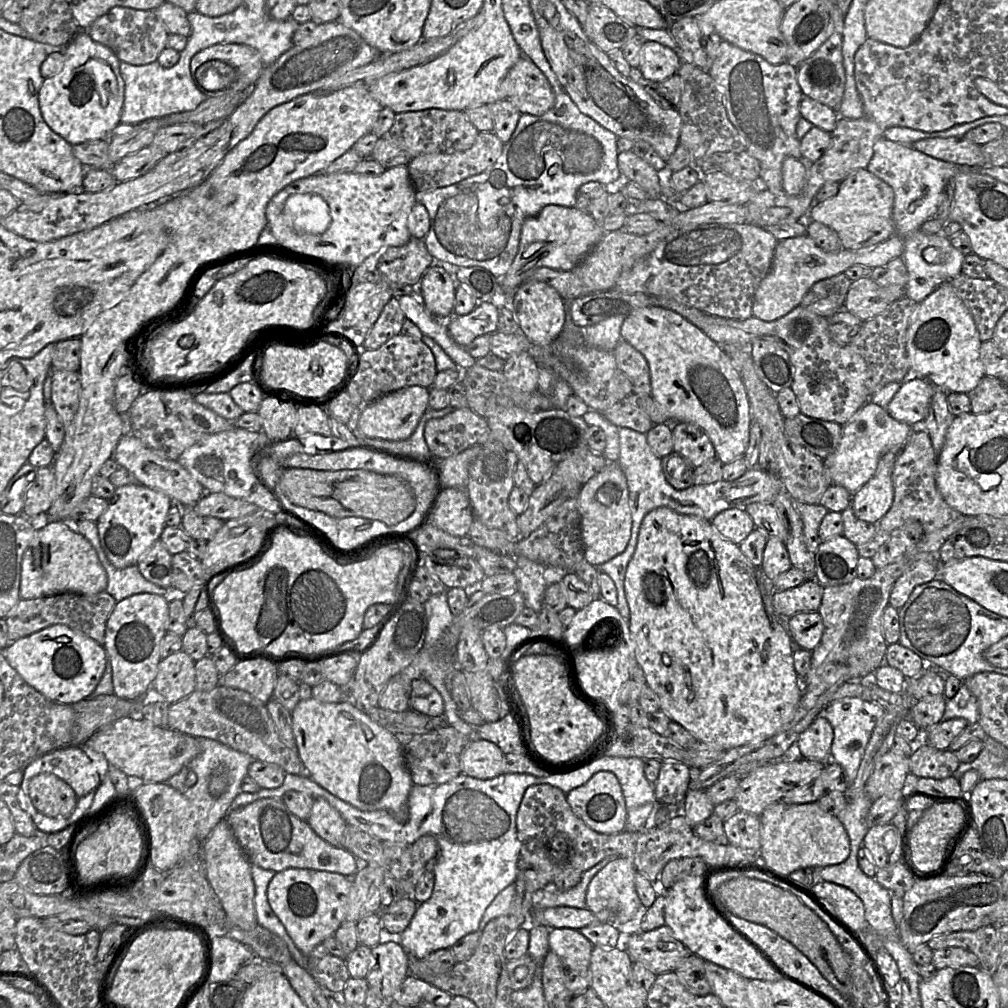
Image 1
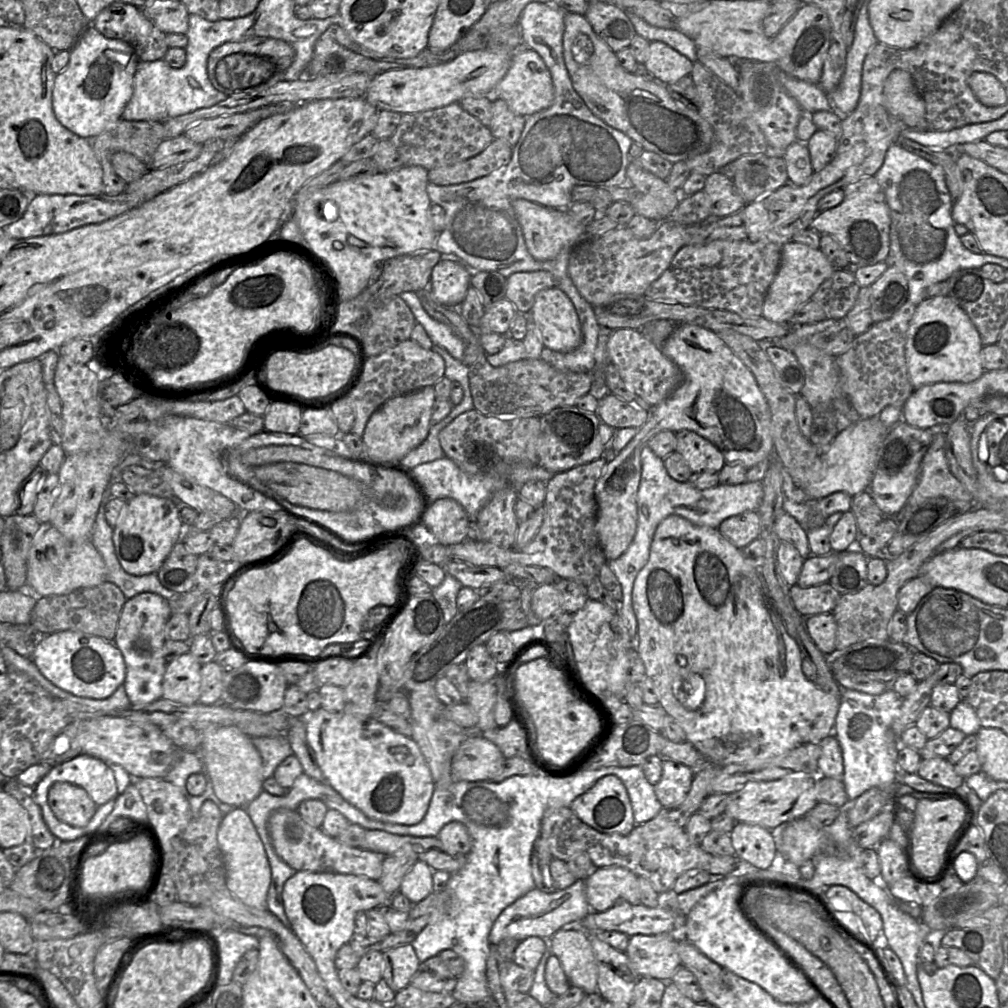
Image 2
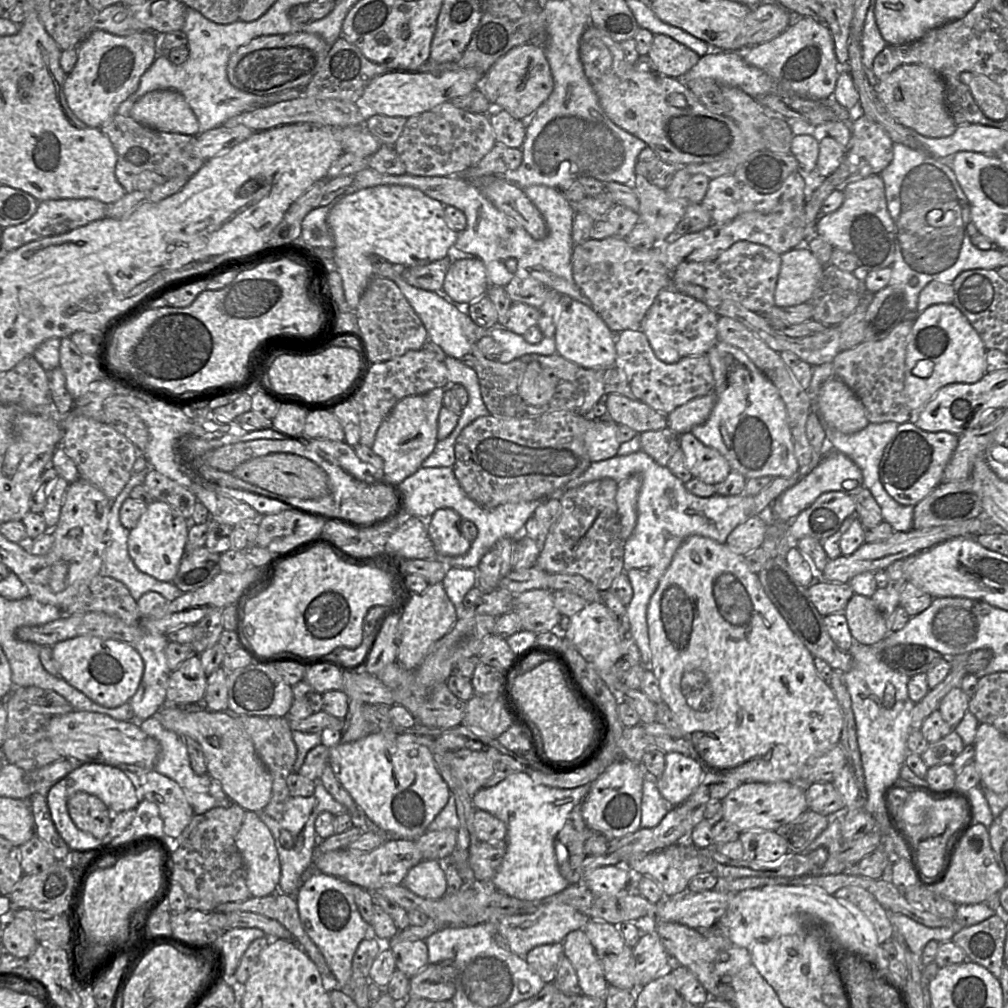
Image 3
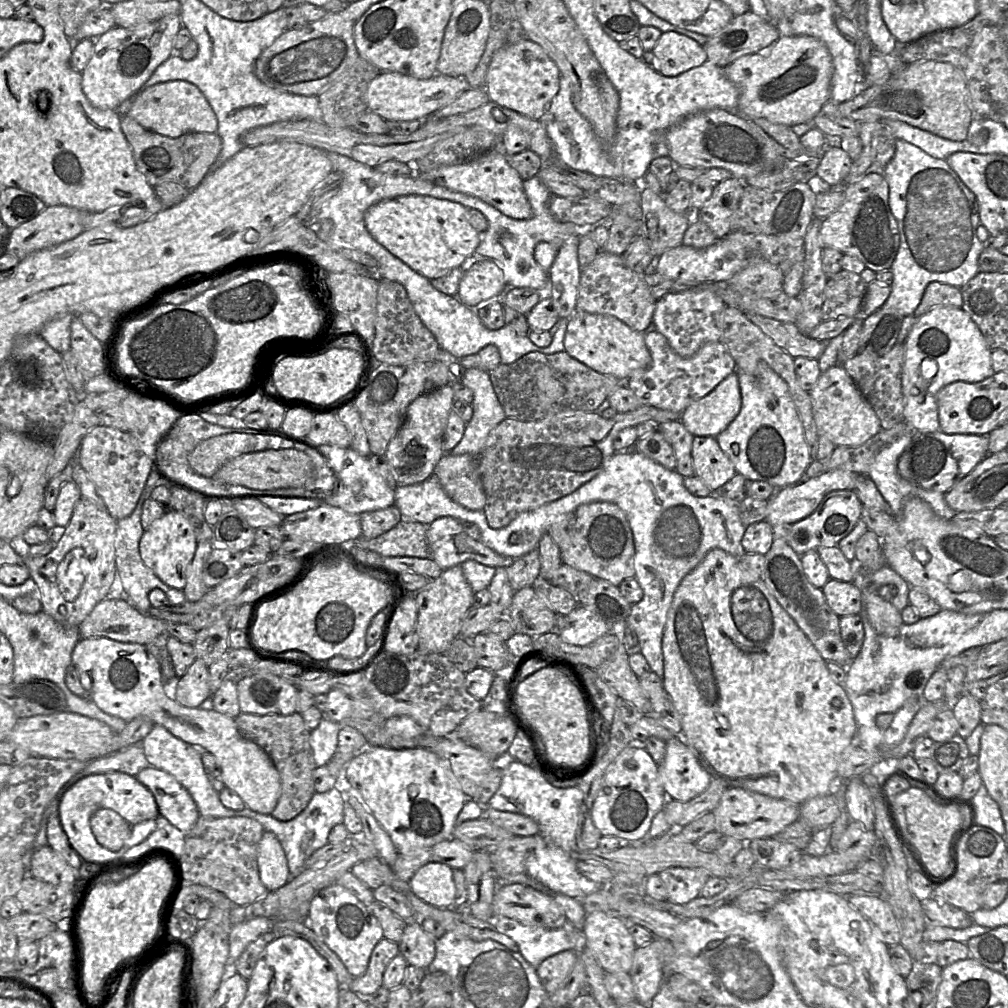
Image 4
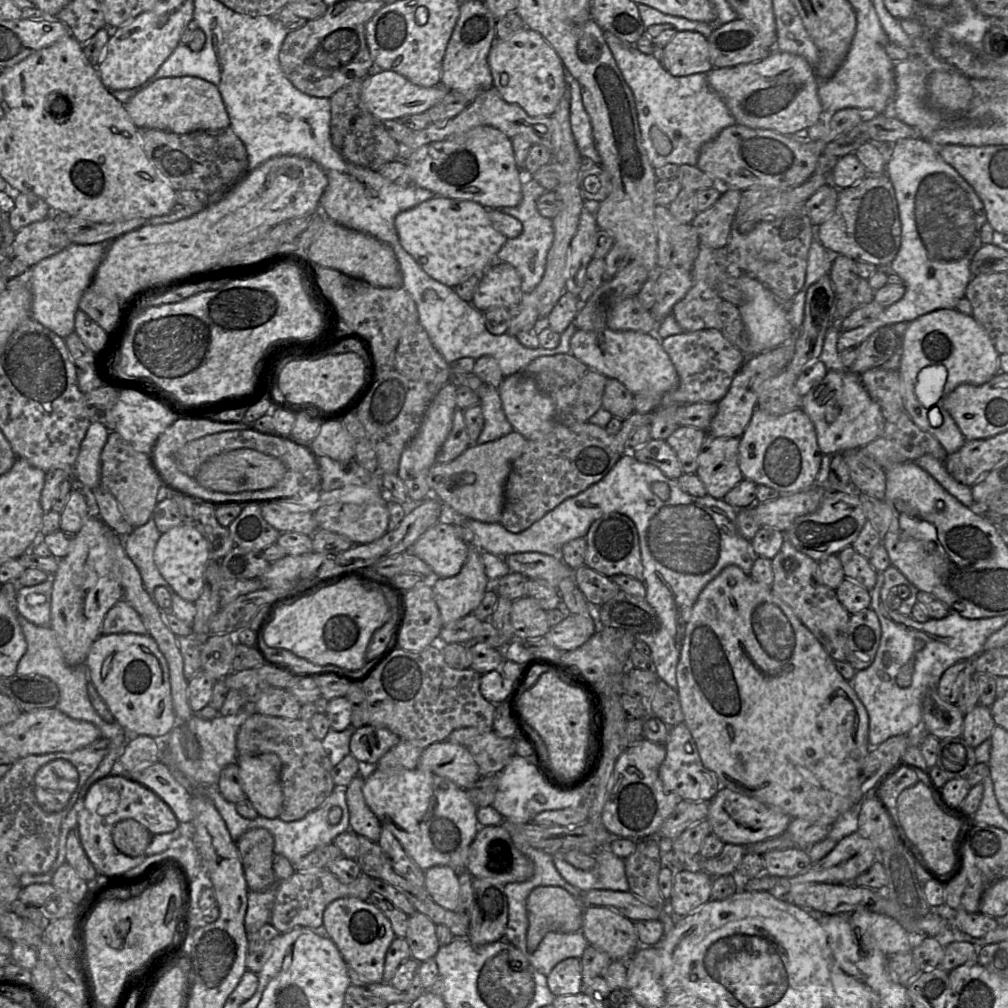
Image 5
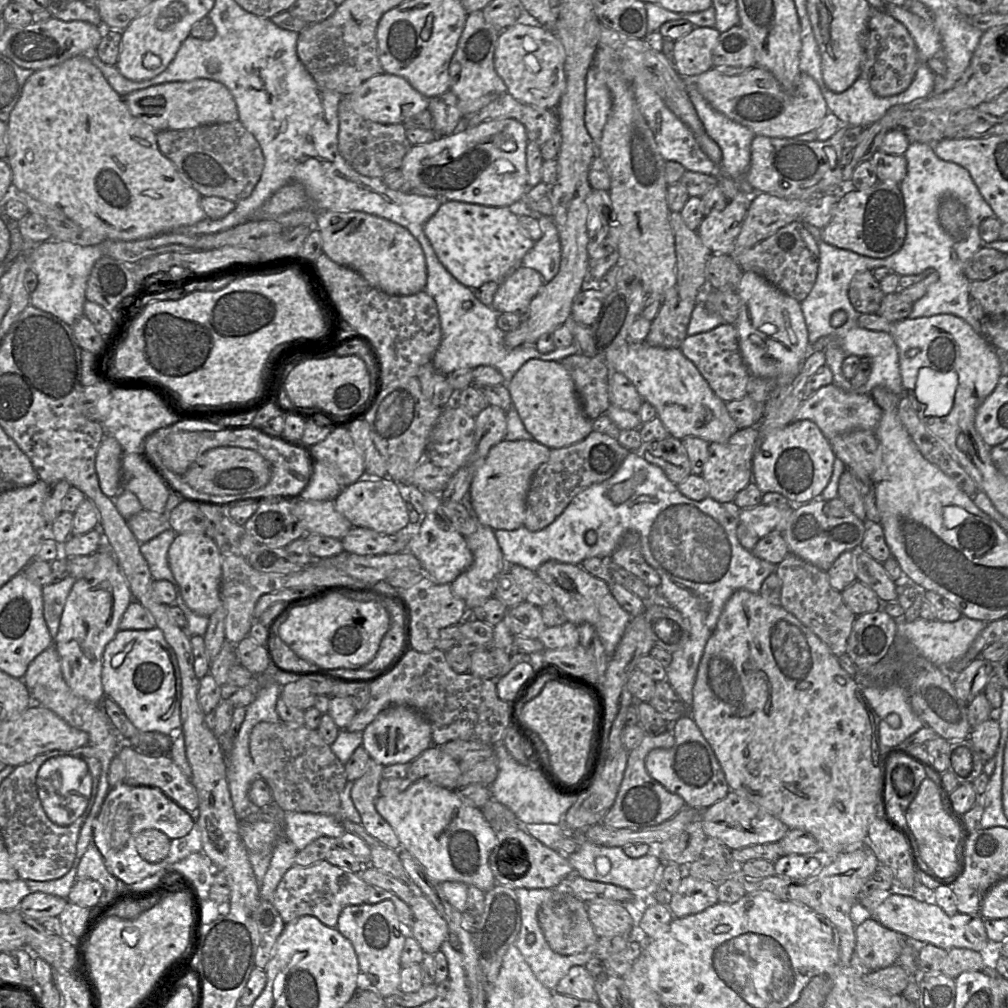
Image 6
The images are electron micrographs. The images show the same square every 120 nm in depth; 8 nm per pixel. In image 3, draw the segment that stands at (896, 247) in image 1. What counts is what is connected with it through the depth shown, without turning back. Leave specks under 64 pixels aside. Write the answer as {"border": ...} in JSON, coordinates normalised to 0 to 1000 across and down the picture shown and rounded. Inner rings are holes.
{"border":[[[799,243],[776,252],[768,303],[784,305],[804,300],[816,267],[817,264]]]}

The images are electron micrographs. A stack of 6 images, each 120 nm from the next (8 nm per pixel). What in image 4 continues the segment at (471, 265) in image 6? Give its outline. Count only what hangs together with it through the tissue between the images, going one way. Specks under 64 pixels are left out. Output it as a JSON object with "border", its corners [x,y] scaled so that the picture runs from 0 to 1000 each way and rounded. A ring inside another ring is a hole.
{"border":[[[403,193],[403,194],[397,194],[392,195],[388,197],[383,197],[380,199],[377,199],[371,203],[369,203],[361,212],[361,220],[362,224],[365,228],[365,230],[368,232],[368,234],[381,246],[383,246],[387,251],[389,251],[391,254],[396,256],[398,259],[400,259],[403,263],[405,263],[408,267],[411,269],[417,271],[418,273],[422,274],[426,278],[437,276],[443,271],[445,271],[450,266],[457,265],[461,259],[471,251],[472,246],[474,245],[478,232],[474,229],[472,229],[468,223],[465,221],[463,215],[462,215],[462,209],[463,207],[468,206],[462,206],[456,201],[448,200],[441,197],[435,197],[428,194],[422,194],[422,193]]]}

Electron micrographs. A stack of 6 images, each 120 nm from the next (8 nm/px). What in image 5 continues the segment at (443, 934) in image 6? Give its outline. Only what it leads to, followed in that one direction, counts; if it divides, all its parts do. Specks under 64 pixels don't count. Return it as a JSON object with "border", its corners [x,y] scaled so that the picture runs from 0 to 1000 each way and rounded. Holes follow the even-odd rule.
{"border":[[[412,904],[406,909],[401,931],[406,938],[408,950],[417,955],[431,950],[437,939],[432,922],[433,917],[423,908]]]}

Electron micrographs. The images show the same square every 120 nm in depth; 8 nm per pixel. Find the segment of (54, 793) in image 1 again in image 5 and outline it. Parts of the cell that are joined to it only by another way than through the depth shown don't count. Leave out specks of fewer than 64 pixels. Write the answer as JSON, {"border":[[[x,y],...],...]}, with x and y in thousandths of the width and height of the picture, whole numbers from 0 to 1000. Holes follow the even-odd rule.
{"border":[[[131,813],[117,815],[111,823],[114,840],[126,849],[143,848],[151,830],[147,822]]]}

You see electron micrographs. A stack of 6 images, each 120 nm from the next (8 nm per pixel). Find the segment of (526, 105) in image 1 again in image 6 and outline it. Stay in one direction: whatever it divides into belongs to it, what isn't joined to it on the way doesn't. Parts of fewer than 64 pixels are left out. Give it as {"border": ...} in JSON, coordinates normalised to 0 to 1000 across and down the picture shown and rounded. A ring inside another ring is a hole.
{"border":[[[523,19],[496,31],[490,54],[490,64],[492,71],[503,85],[503,92],[515,101],[543,109],[550,109],[555,104],[562,88],[561,52],[550,30]]]}

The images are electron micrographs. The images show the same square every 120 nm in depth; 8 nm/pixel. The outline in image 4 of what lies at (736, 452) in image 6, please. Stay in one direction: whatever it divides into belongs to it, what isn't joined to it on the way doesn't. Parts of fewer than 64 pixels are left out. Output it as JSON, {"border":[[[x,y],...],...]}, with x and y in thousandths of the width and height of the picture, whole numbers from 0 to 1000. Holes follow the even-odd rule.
{"border":[[[689,433],[686,450],[688,472],[706,488],[731,469],[708,434]]]}

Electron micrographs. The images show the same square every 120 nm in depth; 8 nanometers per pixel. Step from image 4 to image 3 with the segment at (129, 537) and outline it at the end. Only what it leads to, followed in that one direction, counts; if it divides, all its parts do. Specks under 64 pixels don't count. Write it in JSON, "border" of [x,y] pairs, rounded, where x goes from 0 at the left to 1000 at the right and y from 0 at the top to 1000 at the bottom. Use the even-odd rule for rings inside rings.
{"border":[[[140,467],[137,469],[131,468],[130,474],[126,478],[120,489],[111,497],[108,510],[107,526],[105,530],[105,542],[102,548],[102,561],[99,570],[108,571],[122,578],[128,585],[132,594],[135,596],[137,596],[142,589],[153,586],[159,588],[167,597],[169,597],[179,591],[181,589],[181,586],[172,577],[156,575],[155,573],[140,567],[135,563],[127,548],[126,538],[129,526],[121,521],[118,513],[121,499],[124,497],[124,495],[129,493],[129,488],[133,483],[142,481],[145,468],[146,467]]]}

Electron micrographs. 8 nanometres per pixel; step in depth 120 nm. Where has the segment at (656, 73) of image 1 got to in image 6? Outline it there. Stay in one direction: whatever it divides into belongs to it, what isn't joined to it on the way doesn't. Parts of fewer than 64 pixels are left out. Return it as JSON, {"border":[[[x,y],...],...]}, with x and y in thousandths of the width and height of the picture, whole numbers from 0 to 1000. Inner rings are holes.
{"border":[[[689,27],[669,44],[668,64],[680,78],[689,78],[707,66],[706,52],[714,32],[709,27]]]}

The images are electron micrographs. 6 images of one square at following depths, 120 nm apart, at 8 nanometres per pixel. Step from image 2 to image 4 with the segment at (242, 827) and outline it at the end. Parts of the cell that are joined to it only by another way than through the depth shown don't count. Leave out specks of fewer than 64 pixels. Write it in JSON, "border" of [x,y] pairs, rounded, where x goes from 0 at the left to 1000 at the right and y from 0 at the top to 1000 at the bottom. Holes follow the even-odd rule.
{"border":[[[265,823],[256,837],[256,861],[258,872],[267,885],[274,884],[289,872],[282,842],[274,828]]]}

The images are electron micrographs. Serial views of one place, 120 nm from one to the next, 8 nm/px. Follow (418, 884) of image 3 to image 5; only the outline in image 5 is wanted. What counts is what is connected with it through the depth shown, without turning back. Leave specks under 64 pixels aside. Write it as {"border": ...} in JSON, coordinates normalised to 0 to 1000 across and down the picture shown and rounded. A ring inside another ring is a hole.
{"border":[[[430,859],[421,864],[421,882],[438,901],[451,904],[455,897],[454,868],[443,859]]]}

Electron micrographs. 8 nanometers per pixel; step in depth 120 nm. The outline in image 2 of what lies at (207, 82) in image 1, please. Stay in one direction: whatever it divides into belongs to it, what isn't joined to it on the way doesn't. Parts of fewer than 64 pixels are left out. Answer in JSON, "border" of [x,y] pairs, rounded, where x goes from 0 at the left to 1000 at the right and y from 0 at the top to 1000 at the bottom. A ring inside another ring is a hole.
{"border":[[[251,38],[242,42],[225,42],[209,51],[205,61],[205,73],[210,84],[225,96],[233,92],[248,92],[253,89],[261,89],[278,80],[292,80],[298,78],[299,74],[294,78],[283,78],[283,73],[286,70],[292,60],[293,52],[291,47],[281,40],[272,38]]]}

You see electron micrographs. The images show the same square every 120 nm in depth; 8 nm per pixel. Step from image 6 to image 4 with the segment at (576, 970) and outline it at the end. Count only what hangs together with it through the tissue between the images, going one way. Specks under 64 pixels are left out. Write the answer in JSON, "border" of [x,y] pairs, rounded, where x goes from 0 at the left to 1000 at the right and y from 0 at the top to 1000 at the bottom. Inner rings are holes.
{"border":[[[562,942],[542,950],[533,960],[532,965],[544,986],[550,985],[566,965],[573,949],[573,944]]]}

